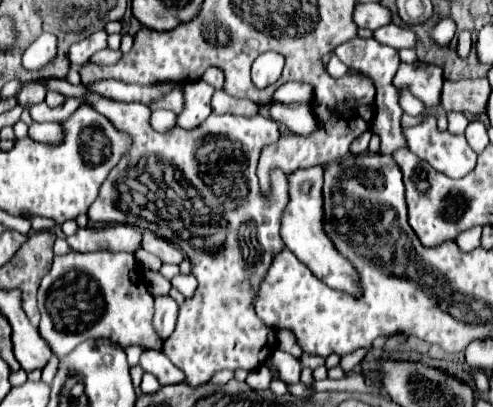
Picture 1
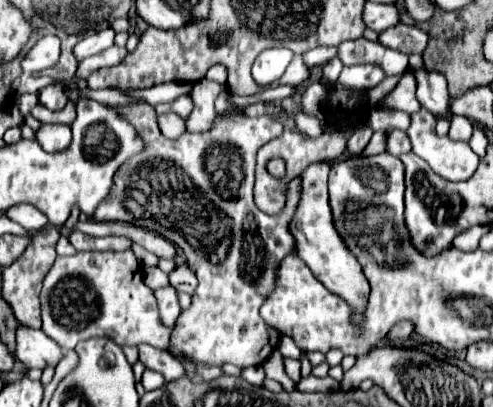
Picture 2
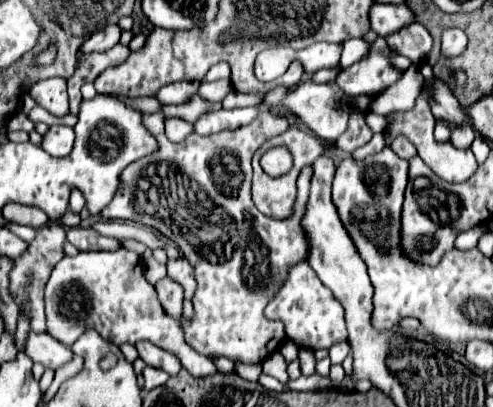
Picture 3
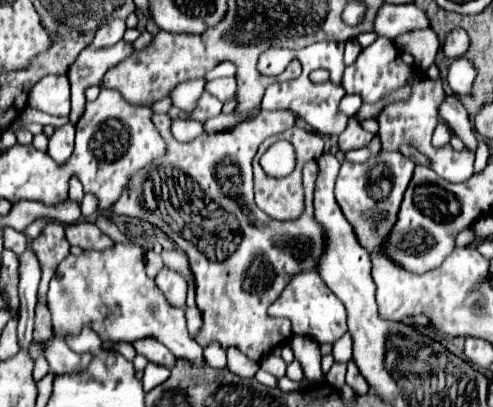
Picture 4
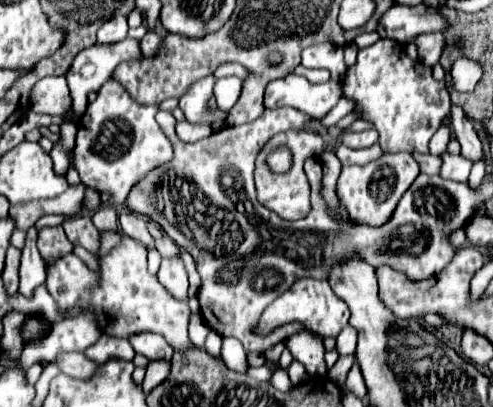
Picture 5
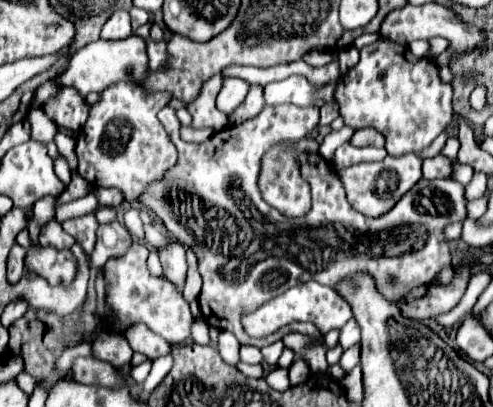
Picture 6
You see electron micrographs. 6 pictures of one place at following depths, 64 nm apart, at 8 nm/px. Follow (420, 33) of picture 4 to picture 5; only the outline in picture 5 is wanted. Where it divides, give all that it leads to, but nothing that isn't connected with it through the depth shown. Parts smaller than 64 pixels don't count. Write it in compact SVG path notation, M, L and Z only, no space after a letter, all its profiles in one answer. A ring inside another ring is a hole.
M430 32L430 34L418 34L416 38L410 40L418 48L418 60L434 66L440 60L442 46L444 46L444 36L440 32Z

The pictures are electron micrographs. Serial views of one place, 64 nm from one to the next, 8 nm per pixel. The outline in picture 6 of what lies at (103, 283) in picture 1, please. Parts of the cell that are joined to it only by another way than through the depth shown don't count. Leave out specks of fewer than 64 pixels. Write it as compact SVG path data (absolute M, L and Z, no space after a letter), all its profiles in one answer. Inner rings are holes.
M132 240L126 254L110 258L104 264L104 278L106 278L106 306L112 312L106 316L110 328L118 334L128 328L128 324L146 324L152 332L166 338L172 346L182 344L190 336L192 326L192 312L184 296L166 280L152 276L146 268L148 248L136 240ZM32 248L28 252L30 268L48 280L50 286L70 286L78 276L78 262L70 250L54 248Z

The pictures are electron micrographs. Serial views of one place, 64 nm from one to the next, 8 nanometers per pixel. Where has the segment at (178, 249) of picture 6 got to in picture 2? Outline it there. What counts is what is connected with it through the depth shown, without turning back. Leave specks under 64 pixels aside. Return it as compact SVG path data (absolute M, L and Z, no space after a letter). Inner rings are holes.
M172 286L156 290L156 300L158 300L158 310L160 310L160 322L168 324L168 328L174 326L178 314L180 314L180 304L176 298L176 290Z

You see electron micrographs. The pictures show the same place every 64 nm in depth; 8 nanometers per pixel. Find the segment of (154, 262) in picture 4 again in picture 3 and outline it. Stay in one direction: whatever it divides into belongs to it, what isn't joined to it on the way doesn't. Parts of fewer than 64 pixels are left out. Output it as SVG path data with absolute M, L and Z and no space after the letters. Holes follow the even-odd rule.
M150 258L150 260L146 262L146 280L148 280L150 284L156 284L156 282L162 280L162 278L166 278L166 268L164 268L162 264L158 264L154 258Z

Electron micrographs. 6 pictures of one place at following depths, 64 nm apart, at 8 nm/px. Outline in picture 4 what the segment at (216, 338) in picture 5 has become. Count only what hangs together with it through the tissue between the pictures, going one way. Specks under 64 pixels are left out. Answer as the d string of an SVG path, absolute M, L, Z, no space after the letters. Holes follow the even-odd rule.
M211 342L203 350L206 362L214 368L226 368L227 357L225 351L221 348L218 342Z

